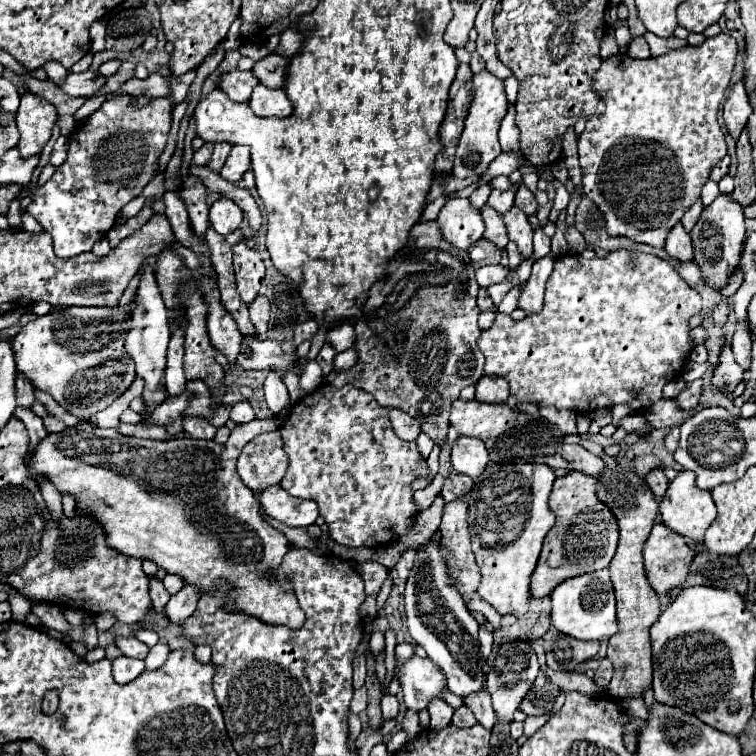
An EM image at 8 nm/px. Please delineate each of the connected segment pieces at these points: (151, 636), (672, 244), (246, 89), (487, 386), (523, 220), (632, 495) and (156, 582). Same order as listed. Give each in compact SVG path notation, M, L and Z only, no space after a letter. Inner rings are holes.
M140 627L133 631L135 632L136 638L144 642L149 648L159 642L158 634L150 628Z
M678 222L676 226L672 226L672 230L668 232L664 250L666 250L668 256L672 256L672 258L678 258L678 260L692 260L690 234L684 230L684 226L682 226L680 222Z
M236 68L236 70L230 70L228 74L222 76L218 88L222 88L230 96L230 100L240 102L240 104L248 104L250 94L256 84L258 84L258 80L252 76L252 72L242 72Z
M482 376L476 384L476 400L486 404L504 404L508 400L510 392L504 378L494 376Z
M512 206L502 218L504 218L506 230L508 230L508 238L518 246L522 258L530 258L532 256L532 234L534 234L534 230L532 230L526 214L522 214L522 210Z
M616 458L618 468L606 468L598 478L598 496L614 512L620 526L618 550L610 562L610 576L616 590L616 608L618 608L618 632L608 640L608 658L614 664L614 676L608 684L608 694L616 700L624 698L644 698L644 690L652 686L652 654L650 654L650 626L660 616L658 596L650 588L644 562L642 546L654 526L654 516L658 516L658 502L652 490L646 486L644 478L634 470L634 464Z
M150 576L150 598L152 598L152 606L154 606L156 610L164 610L166 602L168 602L168 598L170 598L170 594L166 592L162 580L156 578L156 576Z

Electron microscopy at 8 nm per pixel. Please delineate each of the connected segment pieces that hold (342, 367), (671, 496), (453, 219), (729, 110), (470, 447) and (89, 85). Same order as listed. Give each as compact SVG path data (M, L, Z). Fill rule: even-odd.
M354 348L344 350L344 352L336 354L336 358L334 358L334 370L336 372L346 372L346 370L350 370L350 366L354 366L354 362L356 362Z
M682 470L668 486L664 498L660 500L660 518L662 524L668 526L670 530L684 534L688 538L694 538L696 542L704 540L704 532L706 528L714 522L716 518L716 506L712 500L712 494L706 490L700 490L696 486L696 476L690 470Z
M452 198L438 214L438 228L446 242L458 250L470 248L482 238L484 222L480 210L472 210L468 198Z
M736 82L726 104L724 104L724 122L728 134L738 140L742 128L748 122L748 116L752 114L752 106L748 102L748 94L744 90L744 82Z
M460 436L452 448L452 464L458 474L478 478L488 464L488 452L484 442L478 438Z
M68 72L62 82L58 82L58 88L62 88L68 96L90 96L104 84L104 76L100 72L82 72L72 74Z

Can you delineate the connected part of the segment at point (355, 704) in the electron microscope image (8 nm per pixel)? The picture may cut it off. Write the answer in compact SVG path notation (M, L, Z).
M364 686L354 690L354 698L352 698L350 710L352 710L354 714L360 714L362 710L366 710L366 688L364 688Z

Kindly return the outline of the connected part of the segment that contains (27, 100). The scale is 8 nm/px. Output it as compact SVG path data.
M32 92L22 94L20 108L16 112L16 124L20 130L18 150L22 158L32 158L42 152L42 148L50 140L56 116L58 112L48 100Z

